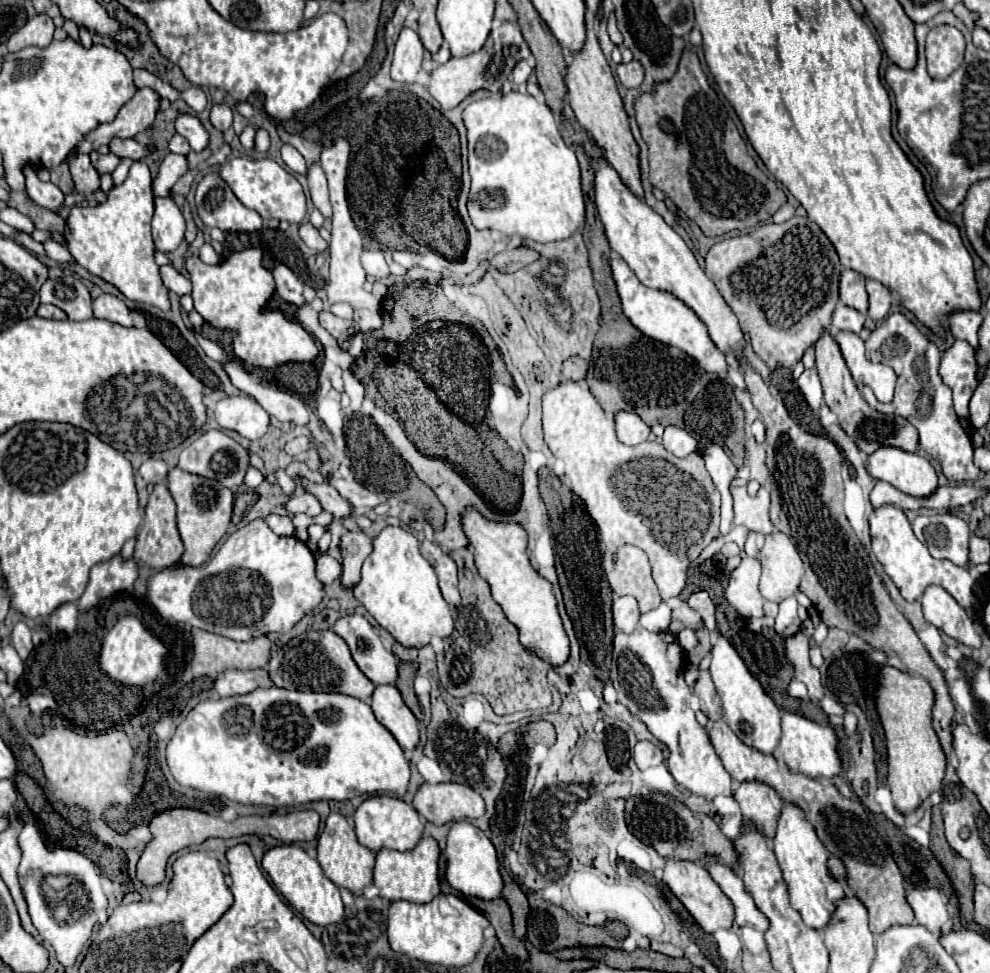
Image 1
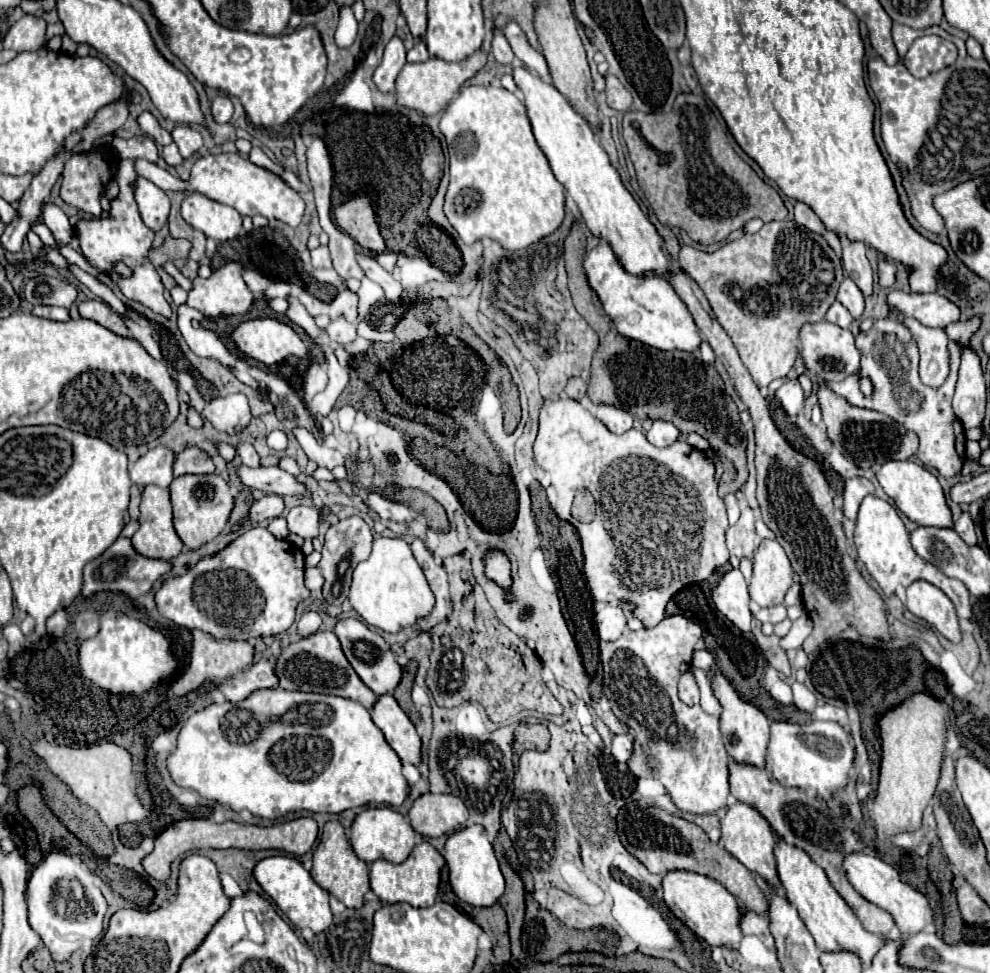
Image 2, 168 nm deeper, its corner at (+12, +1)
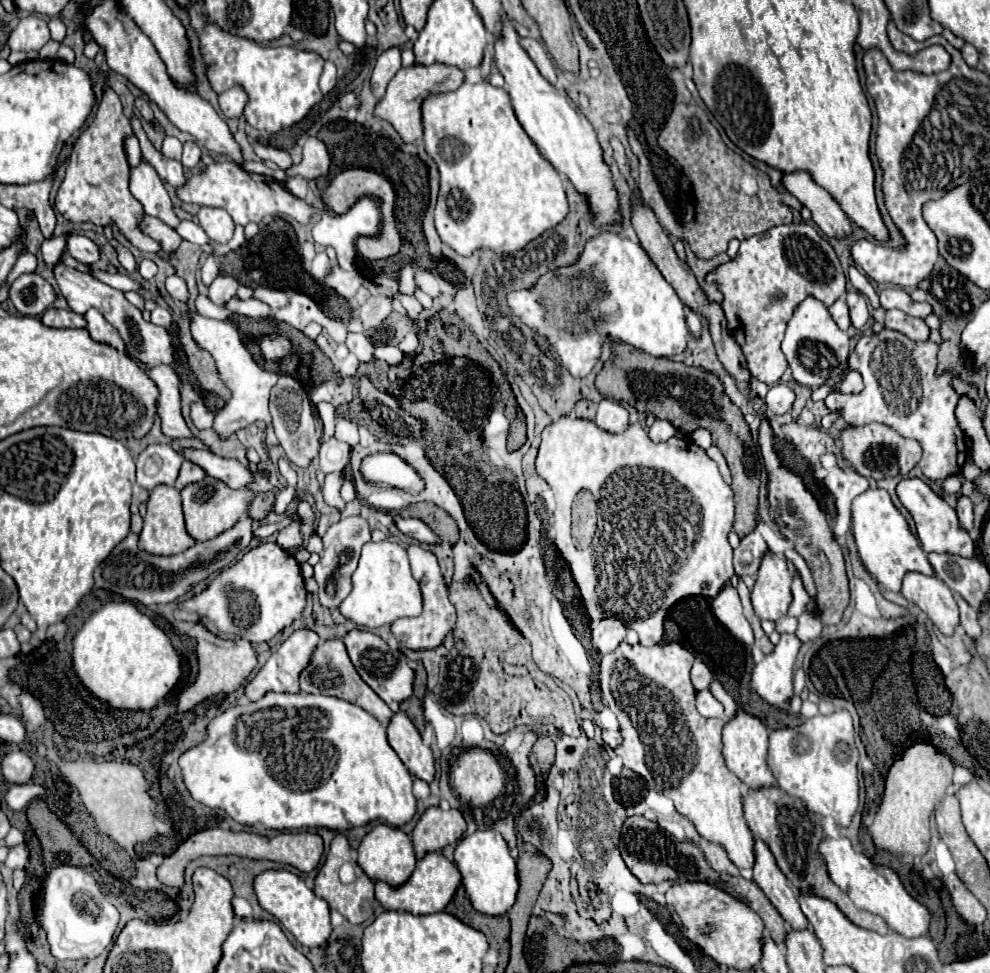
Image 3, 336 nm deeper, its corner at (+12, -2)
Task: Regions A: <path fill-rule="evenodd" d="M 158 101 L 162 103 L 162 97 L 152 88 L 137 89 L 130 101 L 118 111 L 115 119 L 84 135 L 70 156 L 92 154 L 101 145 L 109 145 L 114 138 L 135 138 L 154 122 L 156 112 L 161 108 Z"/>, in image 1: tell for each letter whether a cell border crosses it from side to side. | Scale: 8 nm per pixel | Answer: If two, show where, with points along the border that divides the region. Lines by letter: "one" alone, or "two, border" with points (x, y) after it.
A: one

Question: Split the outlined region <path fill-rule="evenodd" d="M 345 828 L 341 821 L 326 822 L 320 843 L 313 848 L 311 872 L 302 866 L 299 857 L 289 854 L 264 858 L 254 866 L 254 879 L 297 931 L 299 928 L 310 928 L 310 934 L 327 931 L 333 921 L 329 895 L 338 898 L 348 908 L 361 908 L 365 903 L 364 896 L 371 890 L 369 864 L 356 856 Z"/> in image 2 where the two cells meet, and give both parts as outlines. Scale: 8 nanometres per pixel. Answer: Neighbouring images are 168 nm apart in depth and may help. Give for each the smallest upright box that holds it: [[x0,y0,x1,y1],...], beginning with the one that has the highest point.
[[311,821,370,908],[253,854,332,934]]

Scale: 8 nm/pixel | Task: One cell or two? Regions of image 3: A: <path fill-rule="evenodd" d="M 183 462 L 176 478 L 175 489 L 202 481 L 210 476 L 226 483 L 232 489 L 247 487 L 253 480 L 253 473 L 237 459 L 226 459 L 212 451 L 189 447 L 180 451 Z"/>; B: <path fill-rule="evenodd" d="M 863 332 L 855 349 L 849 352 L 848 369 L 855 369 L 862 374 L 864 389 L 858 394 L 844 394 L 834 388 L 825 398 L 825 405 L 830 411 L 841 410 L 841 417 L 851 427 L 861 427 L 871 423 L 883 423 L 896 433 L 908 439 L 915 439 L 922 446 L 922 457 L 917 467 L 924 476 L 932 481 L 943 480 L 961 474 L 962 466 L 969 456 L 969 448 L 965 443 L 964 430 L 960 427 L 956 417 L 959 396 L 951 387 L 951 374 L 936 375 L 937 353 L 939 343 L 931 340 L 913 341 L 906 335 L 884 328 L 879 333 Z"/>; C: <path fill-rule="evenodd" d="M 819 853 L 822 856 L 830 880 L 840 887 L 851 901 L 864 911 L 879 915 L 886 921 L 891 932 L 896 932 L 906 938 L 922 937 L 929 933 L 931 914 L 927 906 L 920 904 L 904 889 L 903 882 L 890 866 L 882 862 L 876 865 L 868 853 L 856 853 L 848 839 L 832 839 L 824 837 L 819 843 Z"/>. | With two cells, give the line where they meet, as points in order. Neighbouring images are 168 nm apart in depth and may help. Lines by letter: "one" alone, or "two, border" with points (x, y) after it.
A: two, border (183, 460), (187, 459), (197, 464), (206, 476)
B: one
C: one

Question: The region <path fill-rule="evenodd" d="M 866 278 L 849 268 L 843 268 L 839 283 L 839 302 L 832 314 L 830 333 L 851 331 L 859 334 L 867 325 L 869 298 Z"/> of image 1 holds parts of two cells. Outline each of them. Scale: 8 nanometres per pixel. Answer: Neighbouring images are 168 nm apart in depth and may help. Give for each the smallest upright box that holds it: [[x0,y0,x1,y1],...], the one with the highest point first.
[[839,268,869,316],[830,302,868,334]]

